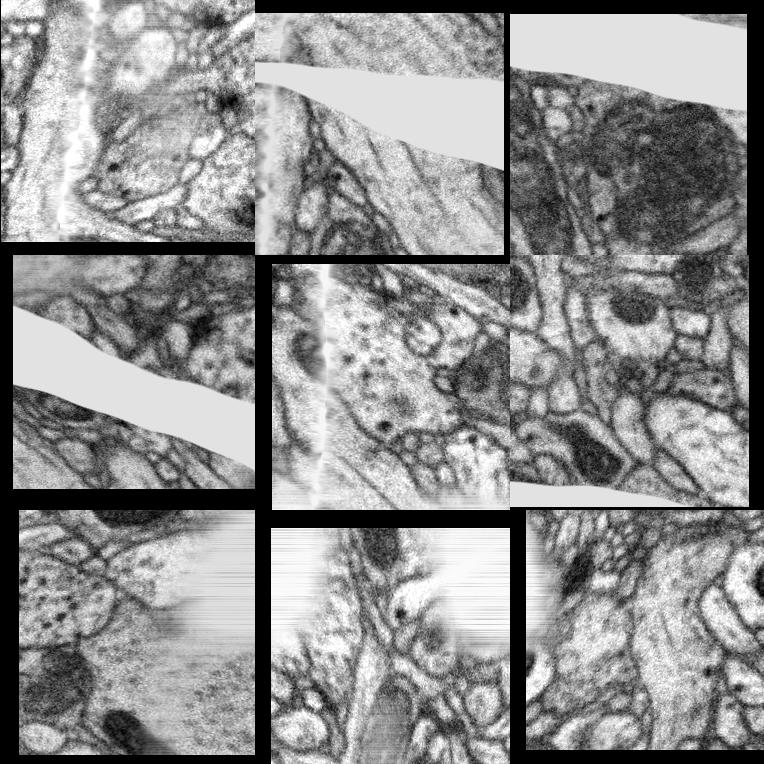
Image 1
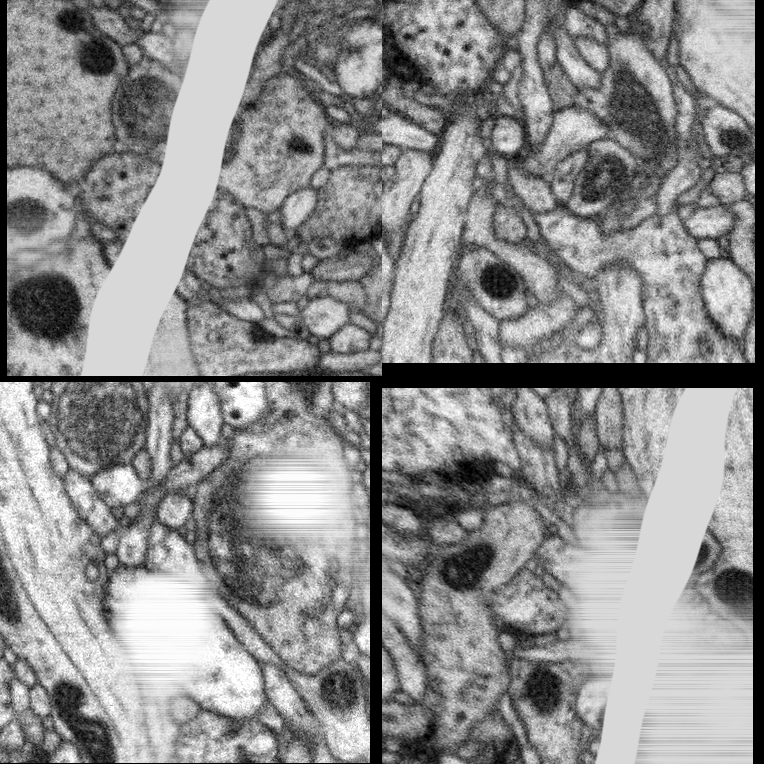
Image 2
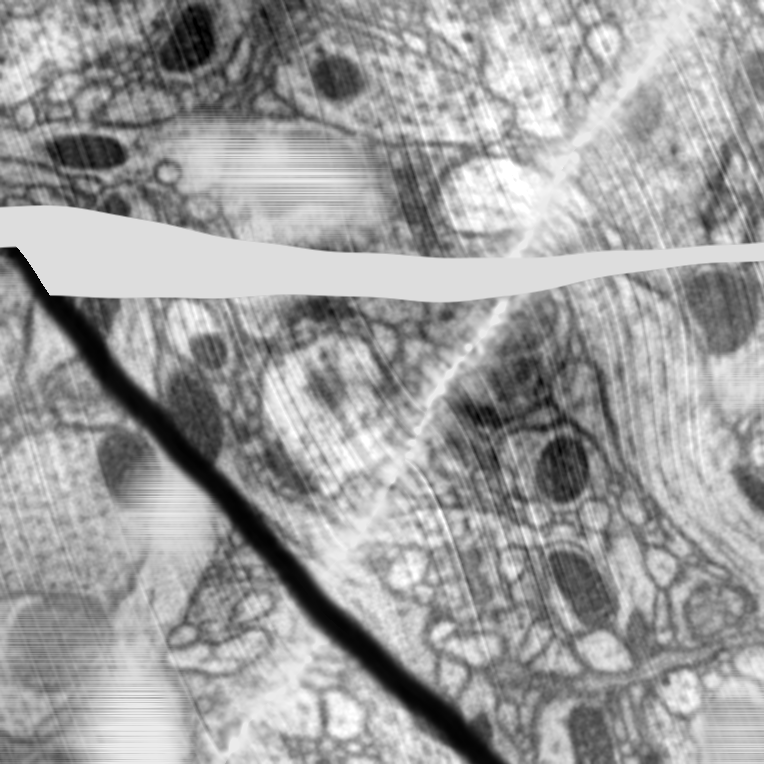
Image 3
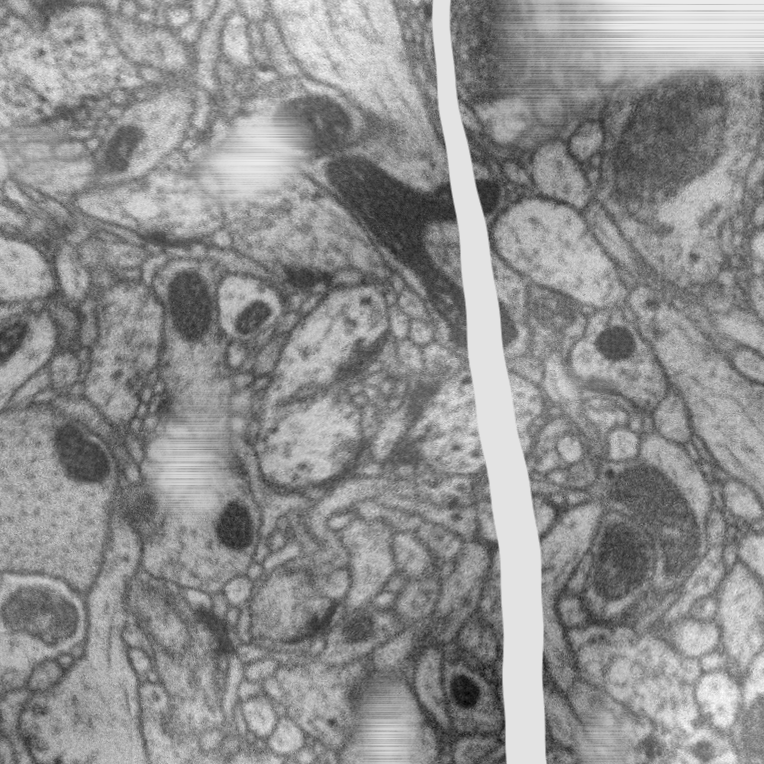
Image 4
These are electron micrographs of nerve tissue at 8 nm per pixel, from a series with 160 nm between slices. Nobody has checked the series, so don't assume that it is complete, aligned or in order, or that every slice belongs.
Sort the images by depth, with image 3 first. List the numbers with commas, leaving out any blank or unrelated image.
3, 4, 2, 1

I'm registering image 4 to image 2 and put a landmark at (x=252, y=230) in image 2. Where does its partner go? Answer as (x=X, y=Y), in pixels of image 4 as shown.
(x=190, y=614)

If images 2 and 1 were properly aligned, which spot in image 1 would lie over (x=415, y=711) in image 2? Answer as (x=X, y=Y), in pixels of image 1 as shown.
(x=710, y=570)

